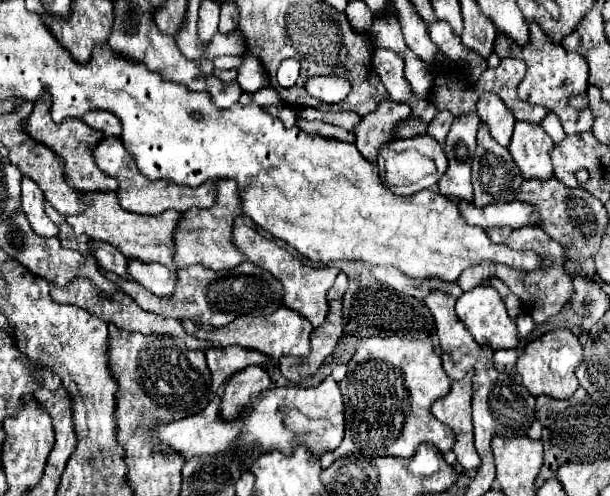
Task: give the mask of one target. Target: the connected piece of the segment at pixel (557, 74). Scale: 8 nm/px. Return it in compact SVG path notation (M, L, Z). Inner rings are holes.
M531 22L529 30L531 30L531 42L527 46L517 46L515 42L507 40L503 34L499 34L497 40L495 40L495 54L497 56L501 56L501 58L505 58L505 56L521 58L527 64L527 68L529 68L529 74L519 84L519 98L523 102L539 104L539 106L545 106L547 110L555 112L561 118L561 126L563 126L565 134L577 134L577 132L591 130L594 115L590 108L575 110L575 108L567 106L567 100L571 96L585 94L585 90L589 86L587 84L589 64L587 64L585 56L575 54L575 52L567 52L561 44L553 44L551 38L545 36L545 32L535 22Z

